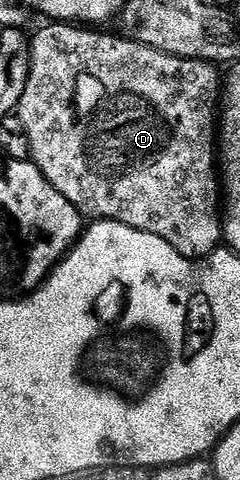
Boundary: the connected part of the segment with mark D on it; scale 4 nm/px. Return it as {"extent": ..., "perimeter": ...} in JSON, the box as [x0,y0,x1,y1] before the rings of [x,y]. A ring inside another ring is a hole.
{"extent":[16,22,223,260],"perimeter":[[[49,22],[46,28],[41,28],[37,33],[32,33],[31,43],[29,46],[29,81],[27,82],[27,90],[23,94],[23,98],[19,102],[16,115],[23,122],[23,130],[27,130],[27,142],[29,143],[29,155],[37,169],[47,178],[47,182],[51,182],[51,186],[55,186],[55,190],[59,190],[59,194],[63,194],[63,198],[67,198],[67,202],[71,202],[86,217],[98,220],[114,220],[123,226],[131,226],[140,232],[147,234],[155,234],[159,238],[167,241],[171,247],[177,249],[180,256],[187,256],[191,260],[200,260],[209,256],[212,252],[218,251],[219,245],[223,240],[223,192],[219,187],[219,176],[215,171],[215,149],[219,144],[219,101],[223,96],[223,76],[217,73],[218,65],[207,60],[188,60],[186,56],[173,56],[169,52],[160,52],[146,44],[140,44],[136,38],[126,38],[124,35],[104,36],[104,31],[94,30],[89,26],[74,26],[69,22]]]}

